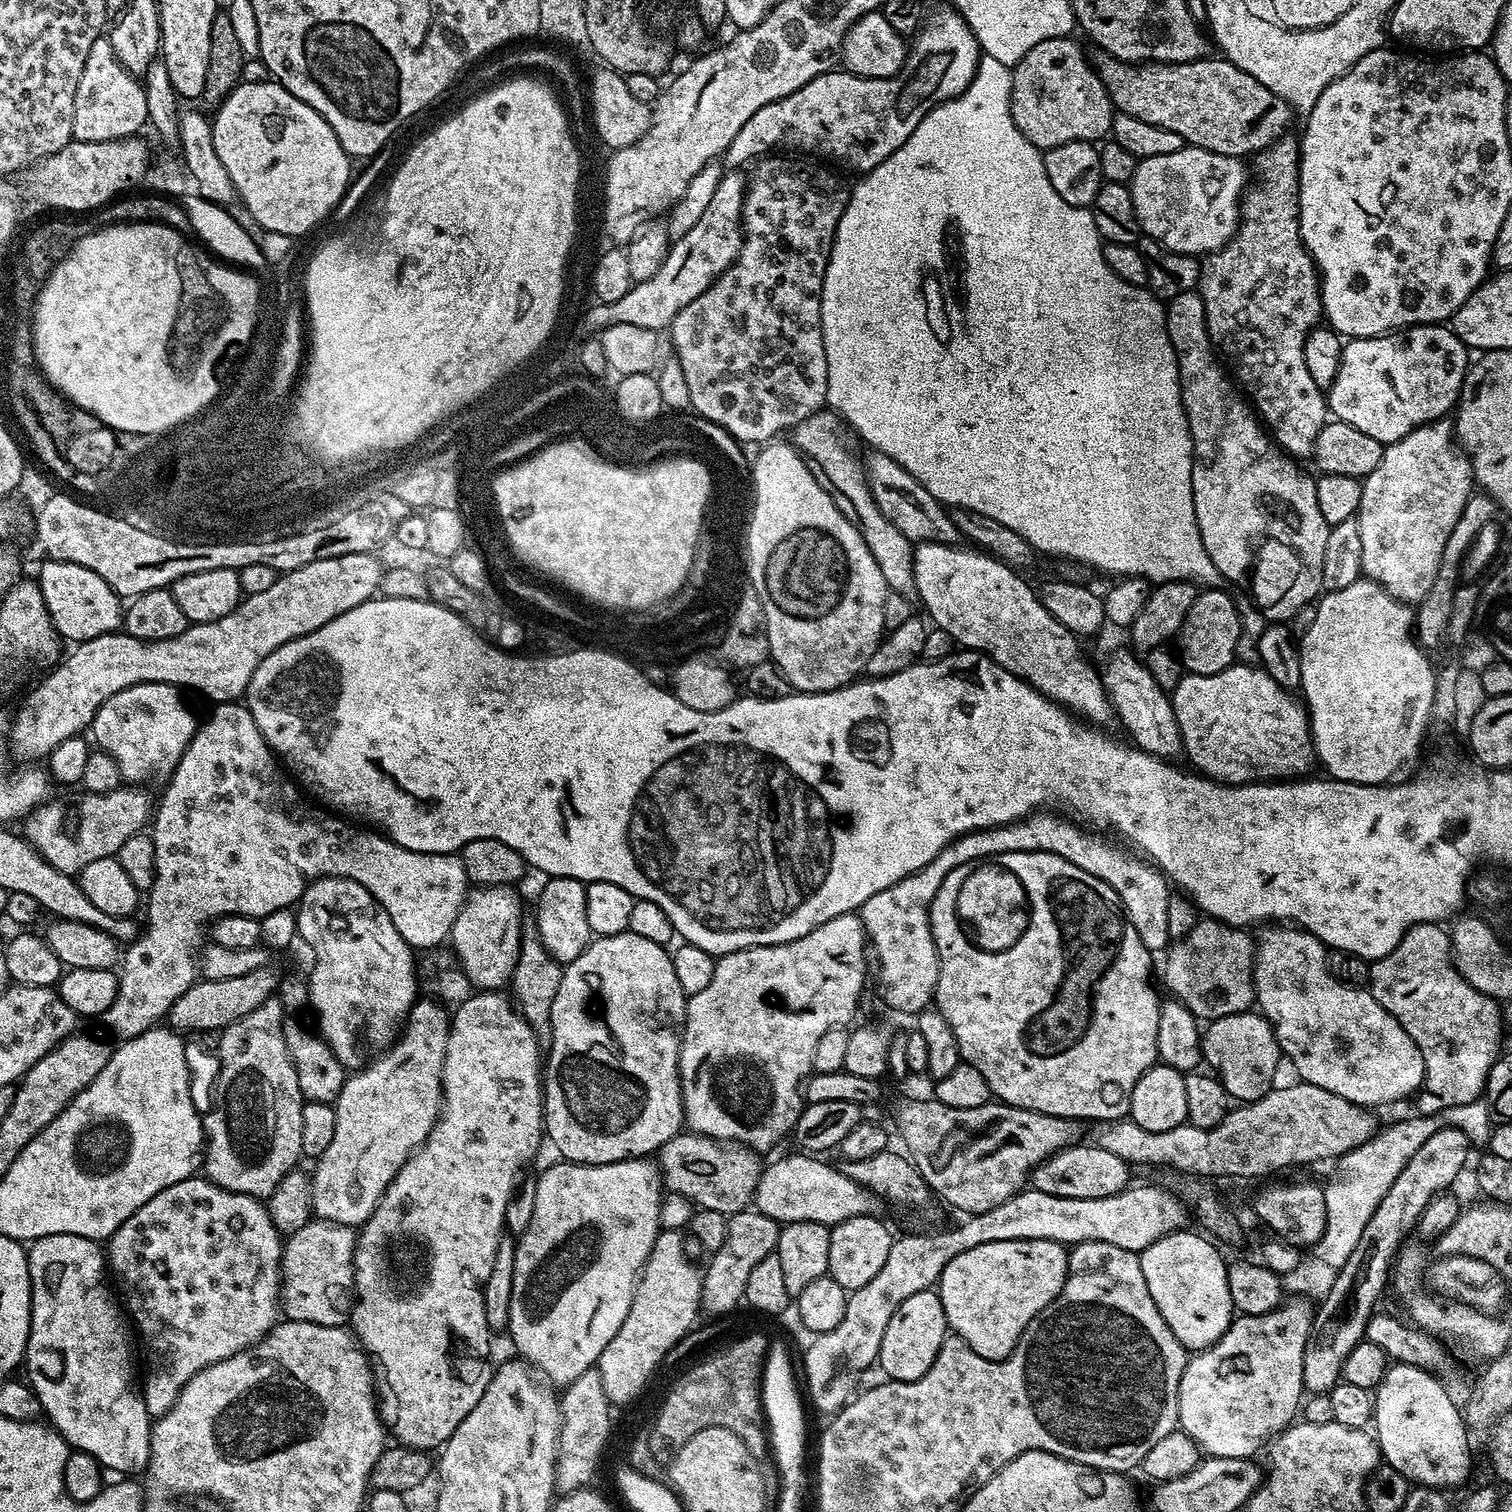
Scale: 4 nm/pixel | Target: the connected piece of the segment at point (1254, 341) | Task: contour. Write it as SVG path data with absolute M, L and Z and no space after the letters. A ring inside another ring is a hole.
M1292 134L1283 136L1281 140L1275 140L1268 148L1263 148L1262 151L1255 153L1252 162L1250 168L1254 173L1254 183L1242 197L1240 227L1237 228L1230 243L1219 248L1217 252L1210 252L1203 257L1198 291L1206 306L1206 326L1208 327L1208 337L1212 339L1212 347L1225 361L1227 361L1226 359L1233 360L1231 371L1234 376L1234 371L1236 371L1235 379L1238 381L1239 387L1243 389L1247 399L1254 405L1255 411L1266 425L1272 439L1293 458L1311 457L1316 450L1318 434L1322 434L1324 425L1329 423L1330 413L1325 389L1319 388L1314 382L1314 378L1310 378L1310 370L1306 370L1306 354L1304 353L1306 338L1311 334L1312 329L1321 323L1324 307L1320 301L1320 274L1316 271L1316 263L1306 250L1300 233L1300 141Z

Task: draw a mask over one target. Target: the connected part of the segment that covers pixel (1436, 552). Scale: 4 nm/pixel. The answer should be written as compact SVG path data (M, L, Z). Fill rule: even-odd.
M1447 419L1436 420L1433 424L1424 424L1421 428L1416 428L1410 434L1406 434L1406 438L1387 445L1382 454L1382 462L1378 462L1378 466L1374 466L1374 470L1369 476L1363 477L1362 483L1364 485L1362 502L1360 503L1359 513L1355 517L1358 530L1362 534L1361 573L1367 579L1378 582L1395 600L1400 600L1409 606L1419 605L1420 601L1426 598L1426 594L1430 594L1430 586L1434 586L1434 578L1438 578L1438 570L1442 562L1442 550L1446 550L1446 538L1450 538L1450 530L1454 530L1458 518L1462 518L1462 510L1466 506L1466 502L1474 494L1472 464L1454 439L1453 425Z

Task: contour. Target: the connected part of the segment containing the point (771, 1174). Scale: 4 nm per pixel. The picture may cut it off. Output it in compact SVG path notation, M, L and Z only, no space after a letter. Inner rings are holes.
M812 1154L784 1156L765 1167L760 1175L754 1197L755 1211L774 1218L783 1226L790 1222L818 1222L834 1225L846 1222L846 1218L859 1216L880 1216L885 1201L875 1196L869 1188L863 1188L854 1178L846 1178L839 1167L827 1164L827 1159Z

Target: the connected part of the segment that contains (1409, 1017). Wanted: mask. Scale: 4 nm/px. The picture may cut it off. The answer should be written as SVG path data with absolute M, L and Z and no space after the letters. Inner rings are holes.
M1416 924L1386 954L1386 958L1371 961L1368 980L1372 997L1400 1023L1402 1030L1414 1038L1418 1050L1422 1050L1424 1075L1448 1092L1434 1092L1430 1088L1418 1092L1414 1098L1415 1111L1419 1115L1433 1116L1452 1104L1474 1102L1485 1095L1488 1075L1502 1055L1500 1043L1504 1040L1506 1021L1501 1005L1492 997L1474 990L1466 978L1456 969L1452 961L1452 941L1443 927L1430 924Z

